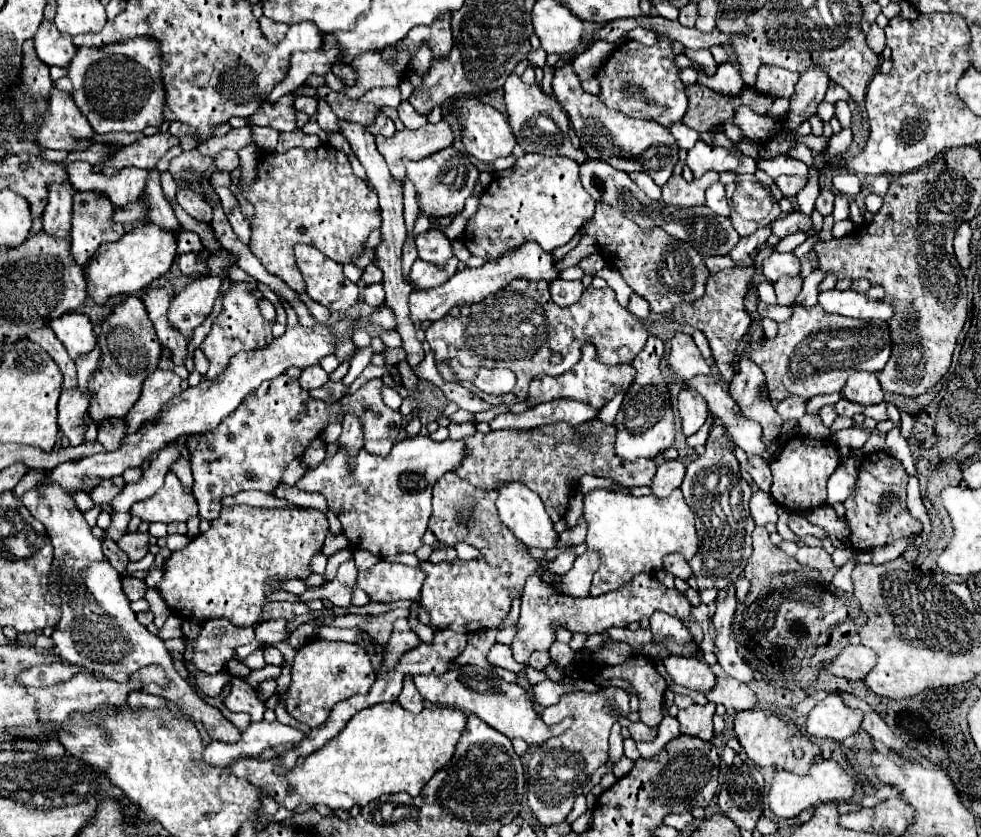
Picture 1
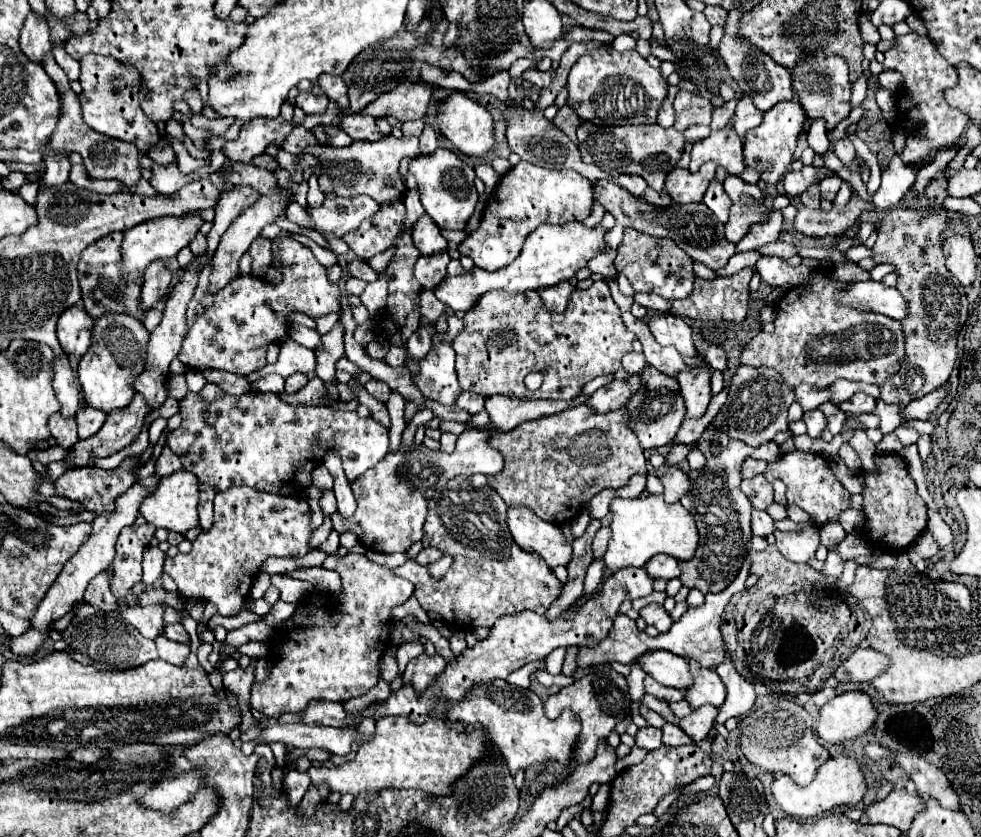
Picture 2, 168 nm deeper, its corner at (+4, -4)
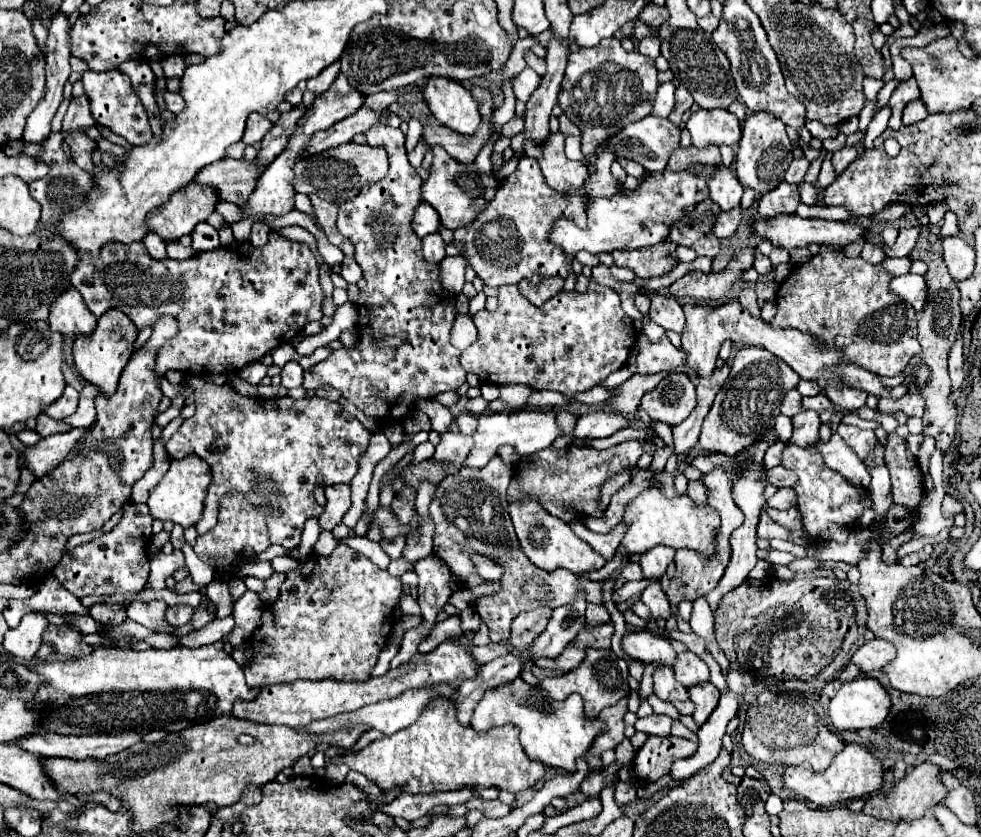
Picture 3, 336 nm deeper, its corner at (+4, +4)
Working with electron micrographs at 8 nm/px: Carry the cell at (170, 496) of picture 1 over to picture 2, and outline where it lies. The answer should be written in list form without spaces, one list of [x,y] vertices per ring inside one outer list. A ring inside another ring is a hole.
[[[178,469],[176,473],[162,477],[160,487],[140,505],[140,513],[148,523],[184,535],[188,529],[198,525],[196,505],[198,505],[198,479],[194,473],[188,473],[186,469]]]

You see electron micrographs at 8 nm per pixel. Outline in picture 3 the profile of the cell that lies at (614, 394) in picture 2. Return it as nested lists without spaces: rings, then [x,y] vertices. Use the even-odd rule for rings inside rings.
[[[640,333],[638,345],[640,345],[640,353],[636,357],[636,373],[638,375],[672,371],[686,363],[684,351],[676,349],[666,337],[660,343],[650,343],[648,337]]]

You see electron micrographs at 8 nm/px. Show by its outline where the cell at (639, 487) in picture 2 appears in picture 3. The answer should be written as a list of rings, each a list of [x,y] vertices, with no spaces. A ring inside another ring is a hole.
[[[742,347],[734,361],[732,371],[722,389],[718,391],[710,413],[706,415],[698,439],[698,447],[712,453],[738,455],[752,443],[760,441],[774,429],[774,419],[780,415],[780,405],[790,389],[796,389],[800,377],[782,359],[760,347]]]

